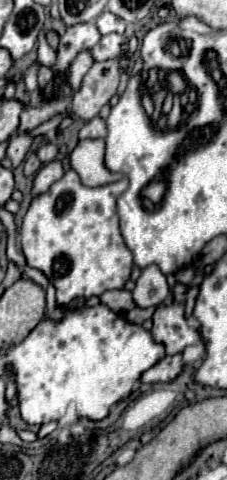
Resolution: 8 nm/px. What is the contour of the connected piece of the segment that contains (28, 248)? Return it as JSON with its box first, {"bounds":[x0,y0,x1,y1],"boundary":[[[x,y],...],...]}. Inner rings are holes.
{"bounds":[20,169,132,305],"boundary":[[[70,169],[68,173],[64,173],[60,181],[56,181],[48,189],[48,193],[32,199],[32,205],[20,229],[22,253],[26,257],[28,267],[40,269],[56,287],[58,305],[68,305],[70,301],[80,297],[82,299],[100,297],[104,291],[122,289],[124,283],[130,279],[132,255],[128,247],[124,245],[120,227],[118,227],[118,215],[116,215],[116,199],[124,189],[126,189],[126,179],[120,179],[102,187],[84,187],[78,175]]]}

